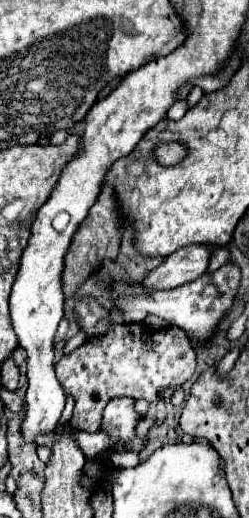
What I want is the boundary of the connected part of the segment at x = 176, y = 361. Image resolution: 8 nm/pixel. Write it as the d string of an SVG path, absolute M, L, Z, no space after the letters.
M123 323L111 325L105 335L85 341L73 353L63 355L55 365L55 371L63 389L75 399L73 425L87 433L95 433L101 429L101 415L111 397L145 399L151 403L157 393L181 387L189 381L195 367L195 351L183 329L167 327L157 331L147 323Z

